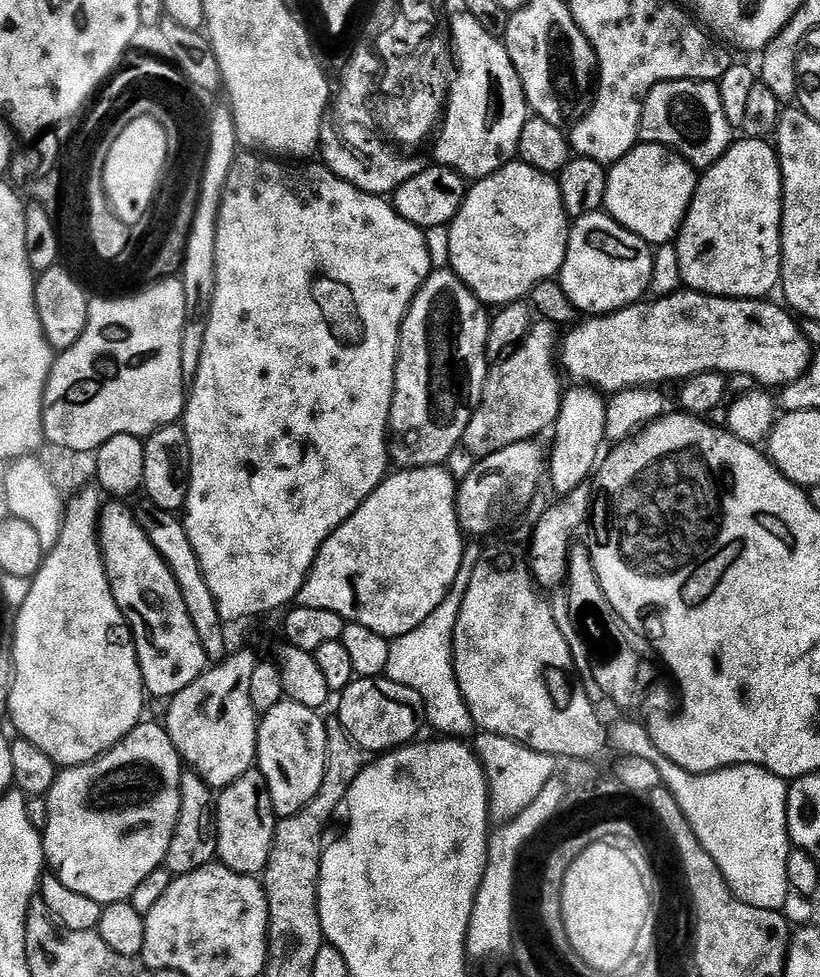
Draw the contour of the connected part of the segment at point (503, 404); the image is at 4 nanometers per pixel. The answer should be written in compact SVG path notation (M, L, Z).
M533 323L528 330L528 335L519 343L515 351L499 361L489 371L488 380L484 383L482 399L473 411L472 421L462 441L463 447L468 447L468 452L474 456L473 458L497 454L498 451L505 450L508 446L514 446L515 443L535 441L537 438L543 437L542 434L547 428L549 431L555 425L556 419L560 417L560 403L564 401L564 392L562 387L560 388L562 372L558 367L558 336L556 340L556 332L558 332L558 328L553 323Z

